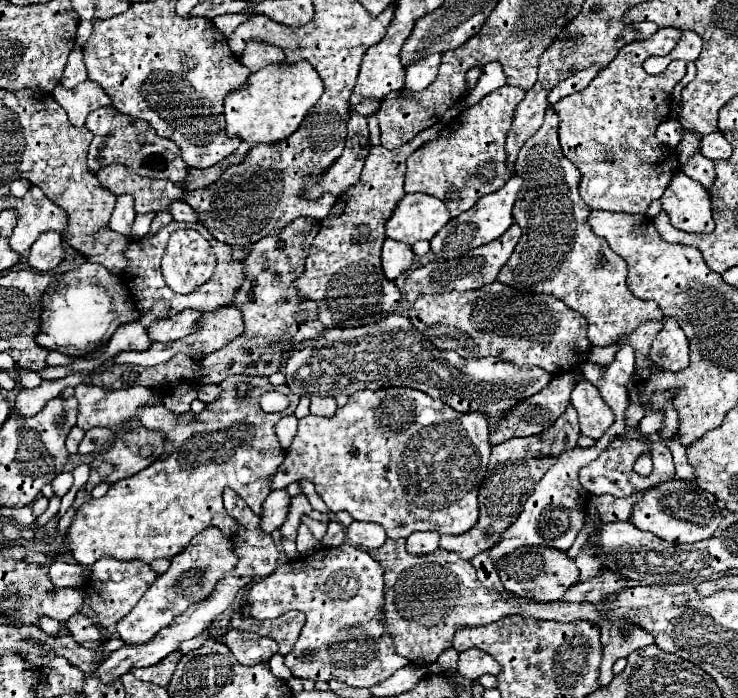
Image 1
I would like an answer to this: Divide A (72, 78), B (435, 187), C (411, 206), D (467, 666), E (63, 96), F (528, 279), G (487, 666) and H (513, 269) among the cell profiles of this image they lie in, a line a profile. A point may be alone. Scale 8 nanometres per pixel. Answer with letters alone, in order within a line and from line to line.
A
B
C
D G
E
F H

